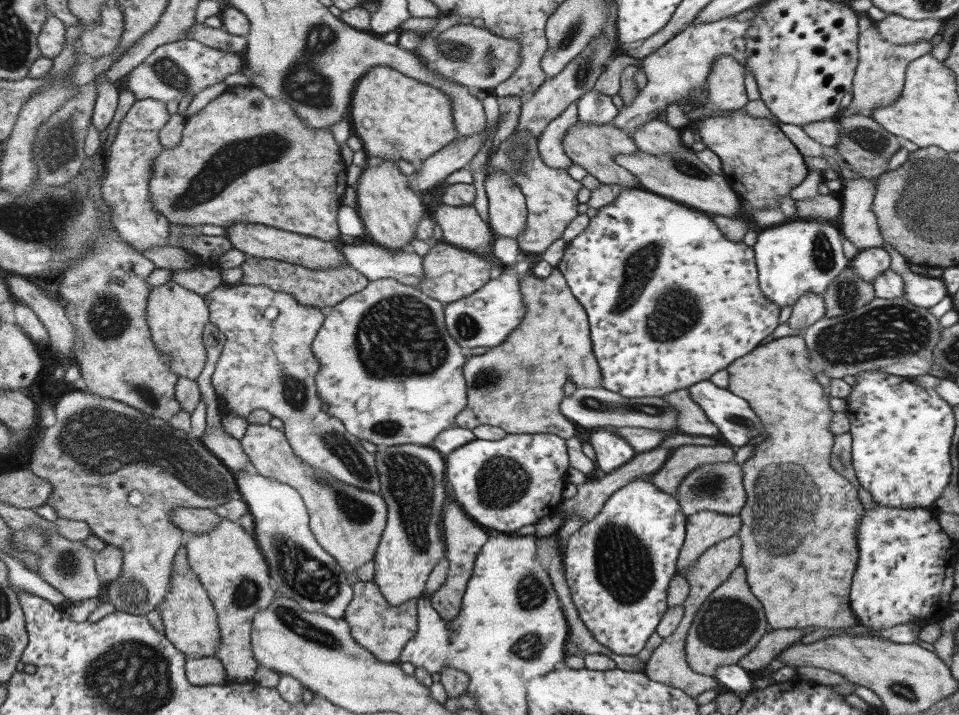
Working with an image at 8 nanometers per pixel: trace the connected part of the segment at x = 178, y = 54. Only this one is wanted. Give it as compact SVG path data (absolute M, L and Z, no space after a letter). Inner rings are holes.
M185 38L156 46L135 68L132 68L119 85L129 90L137 100L153 99L171 102L197 93L214 84L221 83L225 76L241 71L241 58L234 52L209 48L195 40Z

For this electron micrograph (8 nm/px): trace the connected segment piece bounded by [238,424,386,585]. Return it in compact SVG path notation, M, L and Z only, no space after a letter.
M248 424L244 436L238 441L250 467L261 476L293 488L301 498L308 514L308 527L317 544L343 569L346 579L353 585L356 570L372 561L380 534L386 523L384 501L373 492L365 492L327 475L325 471L309 468L291 452L281 430L268 424Z

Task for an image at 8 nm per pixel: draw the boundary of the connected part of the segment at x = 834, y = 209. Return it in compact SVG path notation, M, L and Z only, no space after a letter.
M817 194L813 198L804 198L794 202L796 217L803 219L821 220L833 226L839 226L841 200L828 194Z

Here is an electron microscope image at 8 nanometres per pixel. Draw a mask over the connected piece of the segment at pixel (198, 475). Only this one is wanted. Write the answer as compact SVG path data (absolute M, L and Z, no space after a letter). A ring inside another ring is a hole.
M75 390L62 395L53 407L55 416L55 424L45 428L42 432L41 441L32 447L29 454L30 462L28 470L35 476L44 478L51 485L51 496L47 500L52 508L54 508L56 518L64 518L65 520L83 520L88 524L90 534L97 536L105 545L113 544L122 552L122 564L119 576L110 582L107 586L107 602L113 604L116 612L141 616L159 606L164 596L168 594L168 586L170 581L170 572L173 570L173 558L176 550L180 547L181 533L171 521L170 512L174 508L209 508L216 507L220 504L228 502L230 499L241 499L237 486L234 483L234 475L232 472L220 464L218 458L209 453L201 446L201 456L191 448L187 434L181 430L170 428L167 422L163 422L153 416L135 410L126 404L117 402L116 400L106 399L89 392Z

